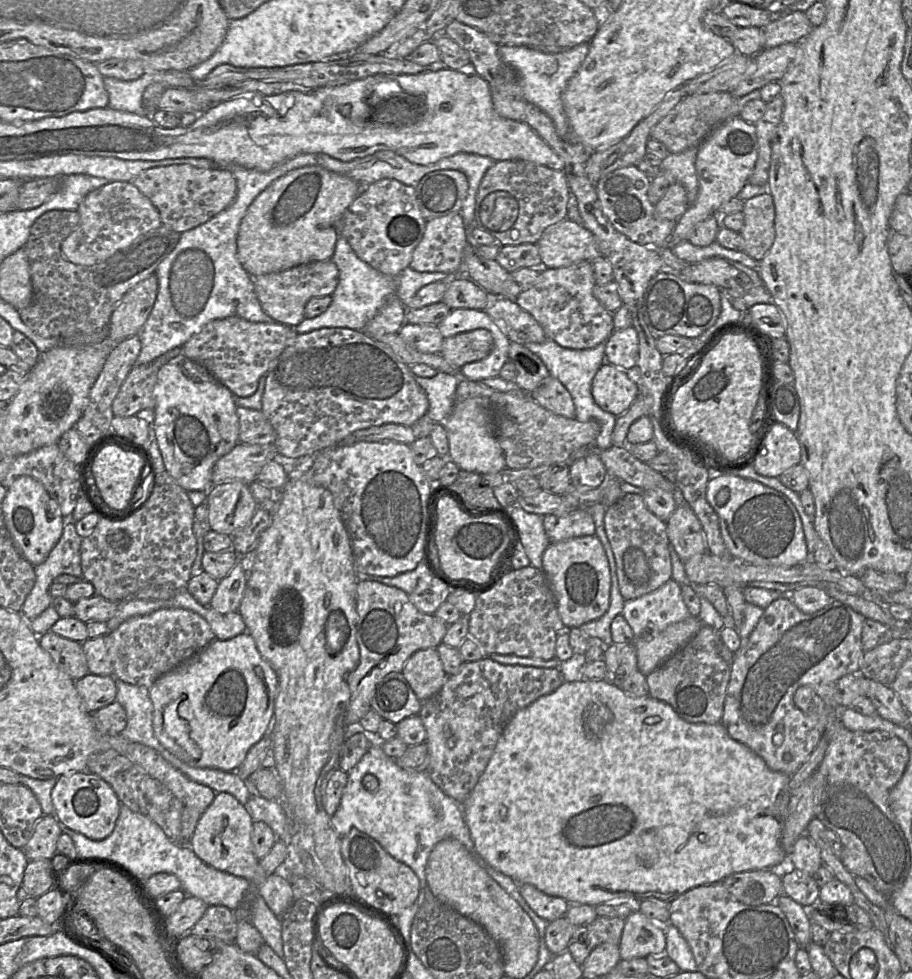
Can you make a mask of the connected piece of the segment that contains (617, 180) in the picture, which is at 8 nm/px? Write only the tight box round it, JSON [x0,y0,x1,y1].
[596,166,676,249]

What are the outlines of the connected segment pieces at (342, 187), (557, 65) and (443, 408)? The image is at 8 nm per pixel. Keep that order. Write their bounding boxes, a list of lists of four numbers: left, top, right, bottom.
[[237,166,361,276],[498,42,590,141],[415,372,459,423]]

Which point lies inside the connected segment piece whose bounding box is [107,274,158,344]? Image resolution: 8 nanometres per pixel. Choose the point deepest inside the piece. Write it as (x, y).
(131, 313)

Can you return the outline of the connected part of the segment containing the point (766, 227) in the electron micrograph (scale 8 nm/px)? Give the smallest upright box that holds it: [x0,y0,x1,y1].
[740,193,775,261]

